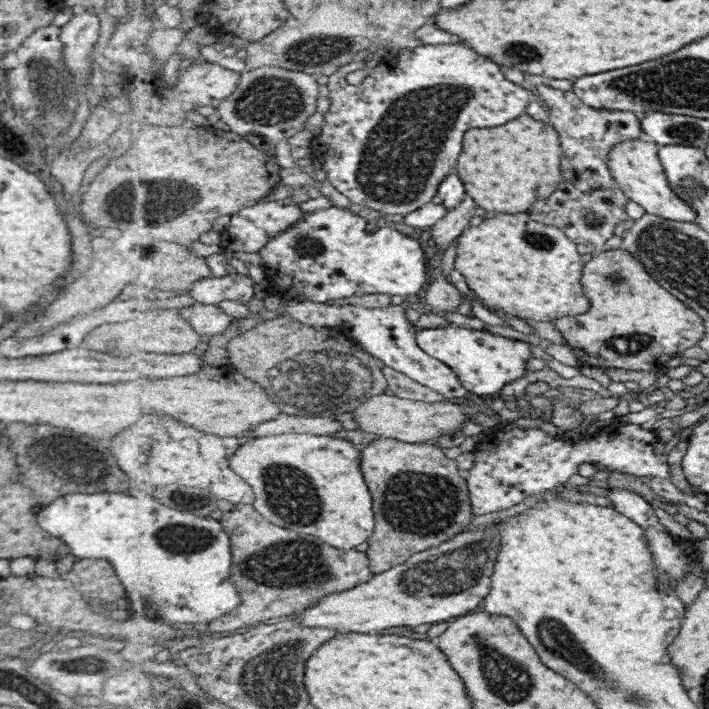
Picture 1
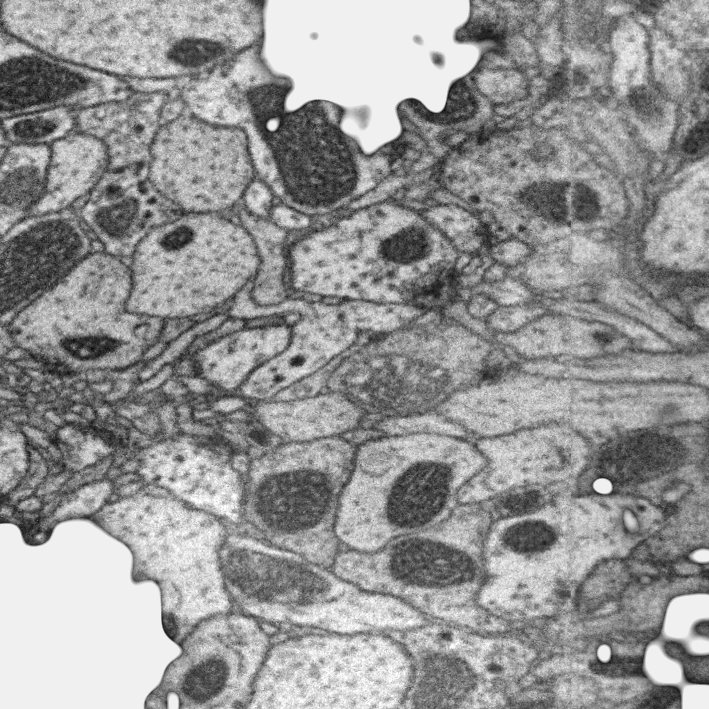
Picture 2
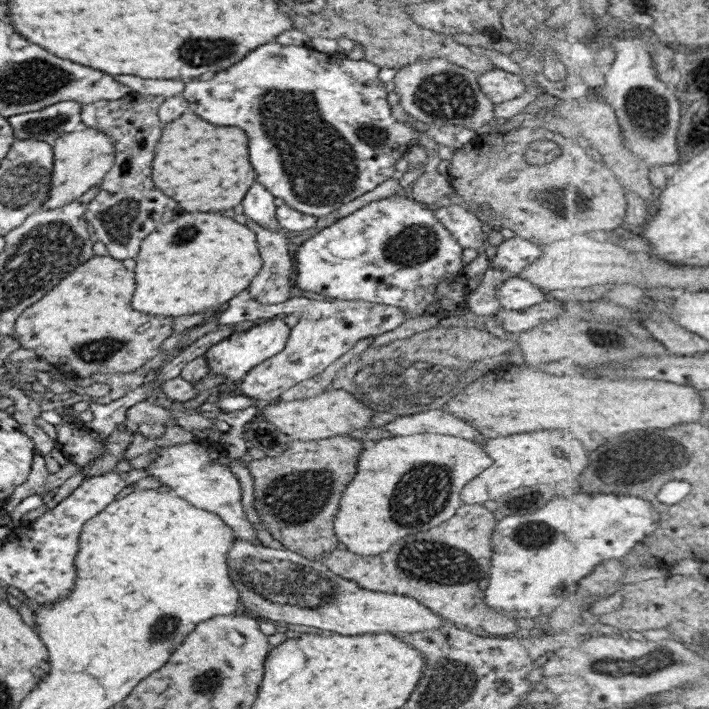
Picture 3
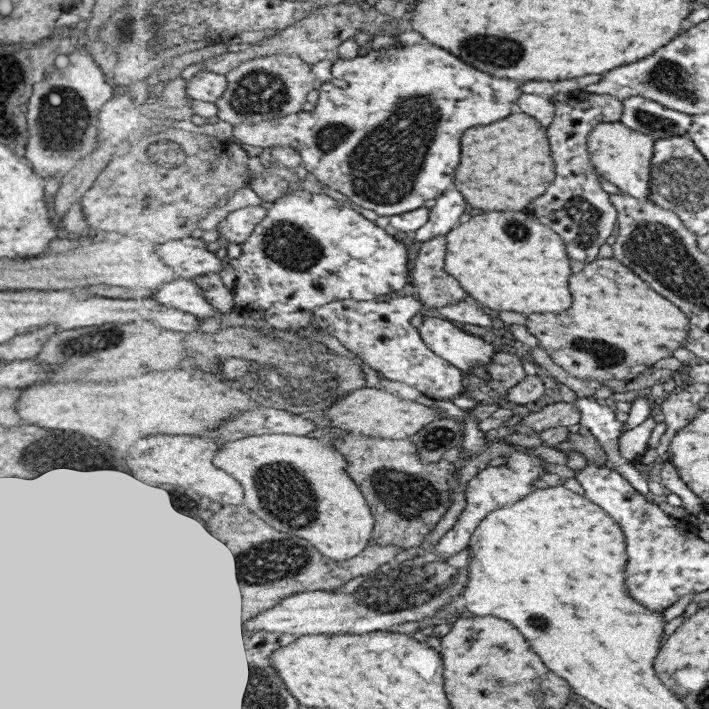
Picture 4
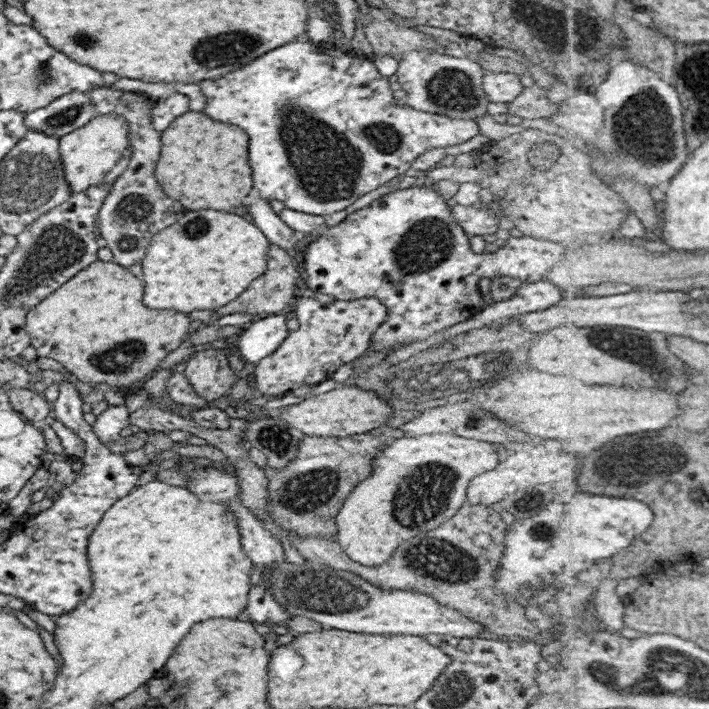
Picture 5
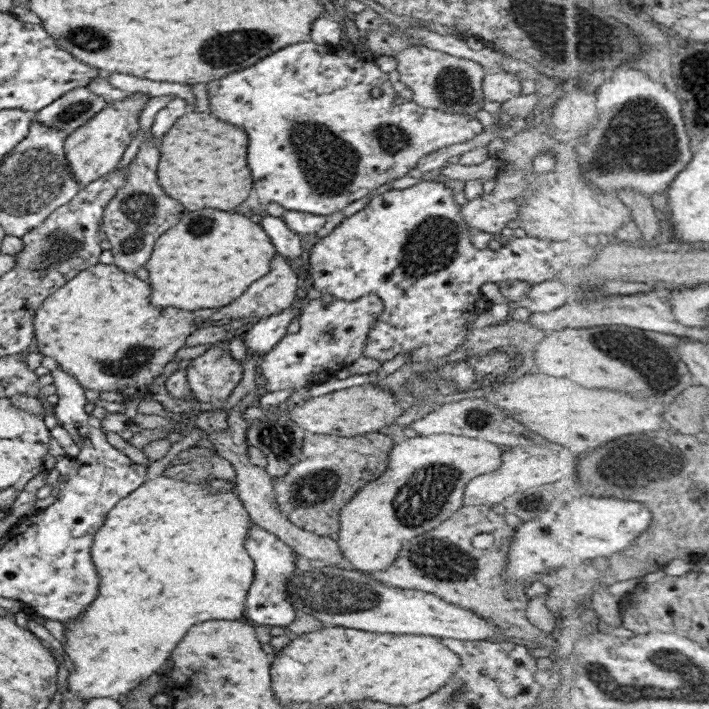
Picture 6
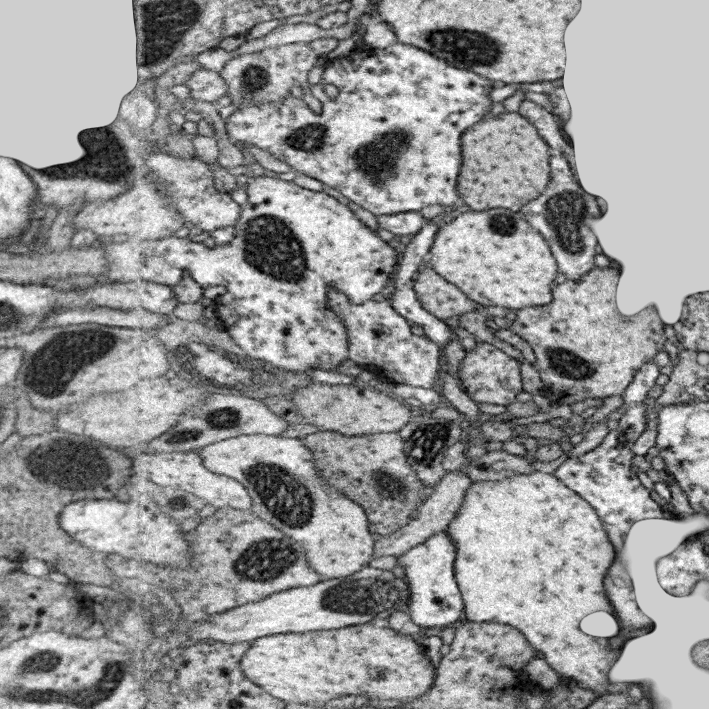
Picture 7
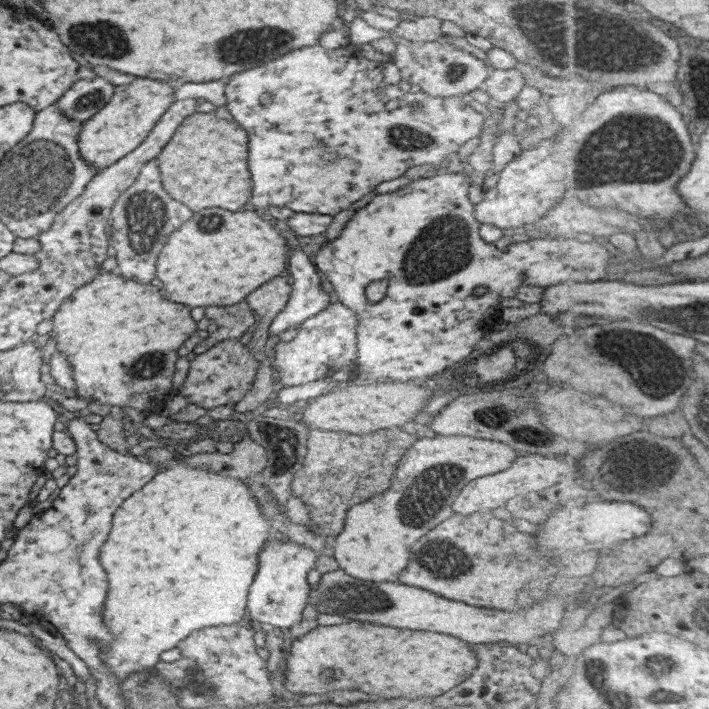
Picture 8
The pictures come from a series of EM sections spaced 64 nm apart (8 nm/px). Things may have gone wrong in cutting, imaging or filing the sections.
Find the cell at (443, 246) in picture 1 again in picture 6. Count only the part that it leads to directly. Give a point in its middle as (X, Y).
(273, 294)

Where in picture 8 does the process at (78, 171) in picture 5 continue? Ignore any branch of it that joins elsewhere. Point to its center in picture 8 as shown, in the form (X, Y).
(132, 112)

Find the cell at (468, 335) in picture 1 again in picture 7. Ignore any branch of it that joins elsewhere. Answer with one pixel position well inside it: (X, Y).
(404, 301)

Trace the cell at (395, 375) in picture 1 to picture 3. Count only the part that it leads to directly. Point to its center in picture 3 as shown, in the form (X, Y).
(306, 390)

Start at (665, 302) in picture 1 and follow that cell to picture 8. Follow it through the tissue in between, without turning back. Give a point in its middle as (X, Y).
(122, 338)

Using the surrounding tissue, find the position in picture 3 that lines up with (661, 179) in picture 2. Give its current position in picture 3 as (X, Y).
(661, 179)

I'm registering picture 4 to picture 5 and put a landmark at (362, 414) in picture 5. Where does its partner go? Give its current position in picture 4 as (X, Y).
(346, 414)

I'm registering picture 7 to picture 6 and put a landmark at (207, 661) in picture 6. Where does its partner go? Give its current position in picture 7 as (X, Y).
(501, 661)

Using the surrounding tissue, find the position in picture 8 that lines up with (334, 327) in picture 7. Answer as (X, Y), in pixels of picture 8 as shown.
(374, 327)

